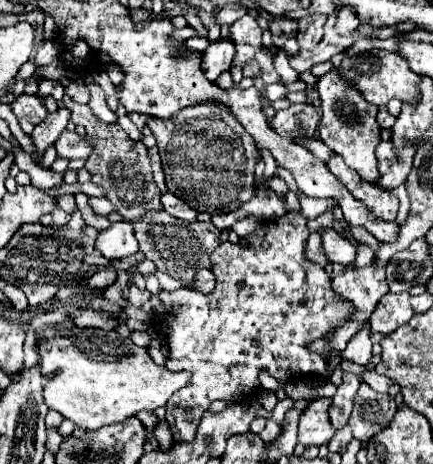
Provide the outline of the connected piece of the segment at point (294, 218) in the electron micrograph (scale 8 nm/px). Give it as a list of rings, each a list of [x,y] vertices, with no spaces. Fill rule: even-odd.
[[[302,211],[286,213],[280,219],[264,221],[254,233],[242,237],[236,245],[224,241],[218,251],[214,251],[214,275],[216,289],[211,293],[200,293],[182,287],[172,291],[160,291],[160,299],[166,305],[166,313],[160,317],[158,325],[166,329],[166,341],[170,347],[170,357],[166,367],[172,371],[188,371],[192,379],[186,387],[176,391],[166,403],[166,421],[172,429],[174,441],[192,441],[202,415],[208,411],[210,403],[216,399],[228,401],[250,401],[254,397],[258,381],[258,371],[270,371],[278,381],[288,381],[298,375],[320,373],[330,377],[332,371],[342,363],[340,353],[328,353],[328,359],[314,353],[310,347],[316,339],[326,339],[330,331],[352,321],[354,305],[342,299],[332,289],[330,275],[318,265],[306,259],[304,247],[310,237],[308,219]]]

